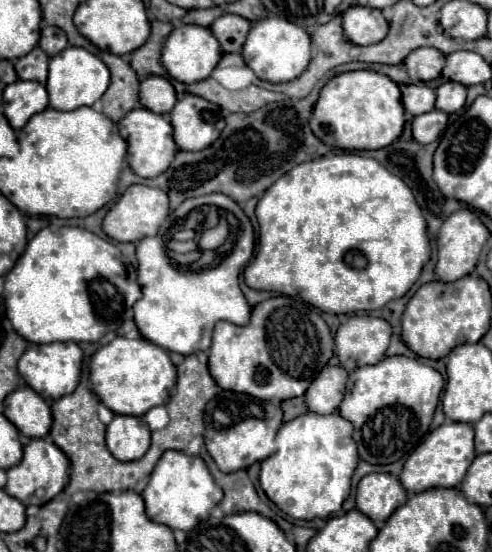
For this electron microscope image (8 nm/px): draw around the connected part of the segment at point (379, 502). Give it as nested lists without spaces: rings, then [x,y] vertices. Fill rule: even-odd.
[[[389,473],[365,475],[357,485],[357,509],[371,521],[387,521],[389,515],[407,501],[407,491]]]

